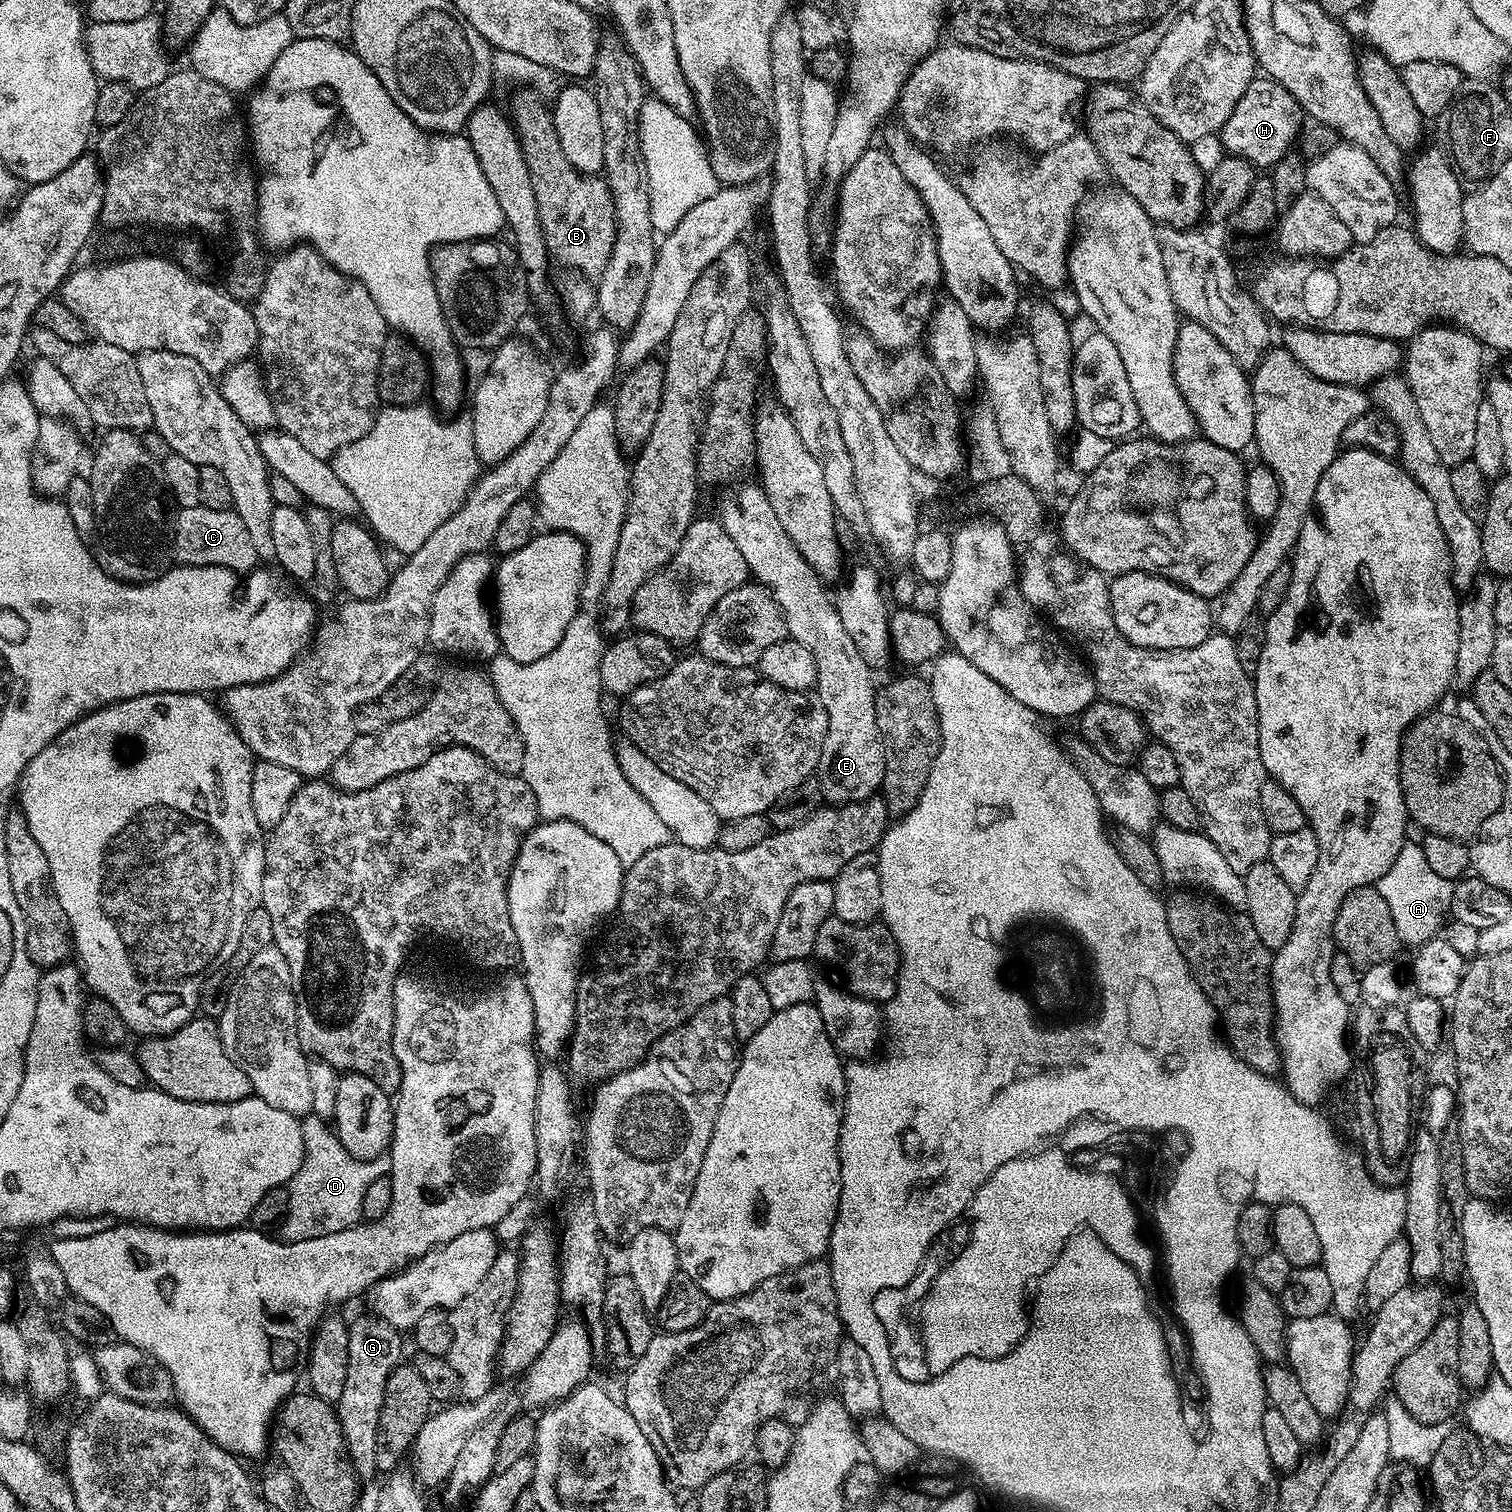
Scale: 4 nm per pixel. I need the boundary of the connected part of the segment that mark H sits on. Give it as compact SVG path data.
M1257 78L1246 86L1246 94L1238 98L1238 106L1226 118L1218 133L1227 155L1240 156L1257 169L1271 169L1287 152L1293 151L1302 131L1300 103L1277 80Z

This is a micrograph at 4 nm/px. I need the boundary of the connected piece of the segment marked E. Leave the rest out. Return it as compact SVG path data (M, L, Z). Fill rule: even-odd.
M759 483L744 484L733 496L728 496L720 504L718 513L720 525L734 538L734 546L738 546L742 558L746 558L746 566L754 577L755 583L764 585L778 602L784 612L784 627L787 635L793 640L802 642L810 654L814 654L816 666L815 695L826 710L828 725L826 738L822 746L822 758L818 769L818 779L823 799L829 805L846 804L849 800L865 800L881 791L884 782L884 743L878 730L878 718L874 714L874 702L878 684L872 681L874 669L862 658L858 646L854 646L854 638L846 634L846 626L842 626L842 618L838 618L838 610L833 597L828 596L825 581L808 565L806 558L790 542L786 530L782 530L782 522L778 522L778 514L774 514L774 506L770 506L770 498L766 498L764 489Z

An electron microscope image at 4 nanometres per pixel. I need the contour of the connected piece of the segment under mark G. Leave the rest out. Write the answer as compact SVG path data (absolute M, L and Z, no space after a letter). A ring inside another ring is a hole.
M367 1314L348 1324L350 1363L346 1369L346 1387L342 1398L334 1401L338 1422L346 1438L346 1450L357 1477L377 1475L378 1422L382 1418L382 1402L386 1398L386 1382L401 1363L404 1348L400 1345L401 1329L390 1326L380 1316Z

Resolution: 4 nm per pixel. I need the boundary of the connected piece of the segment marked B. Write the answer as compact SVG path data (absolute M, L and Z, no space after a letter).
M520 90L512 100L510 116L514 121L516 137L522 146L522 154L526 158L526 166L530 170L530 183L534 185L534 202L538 204L538 222L542 226L546 246L549 253L555 259L557 256L568 270L575 270L584 278L598 278L607 266L616 234L615 204L608 184L599 175L576 172L574 166L566 162L566 154L562 154L562 146L556 137L551 107L547 103L544 105L532 92L535 91Z

